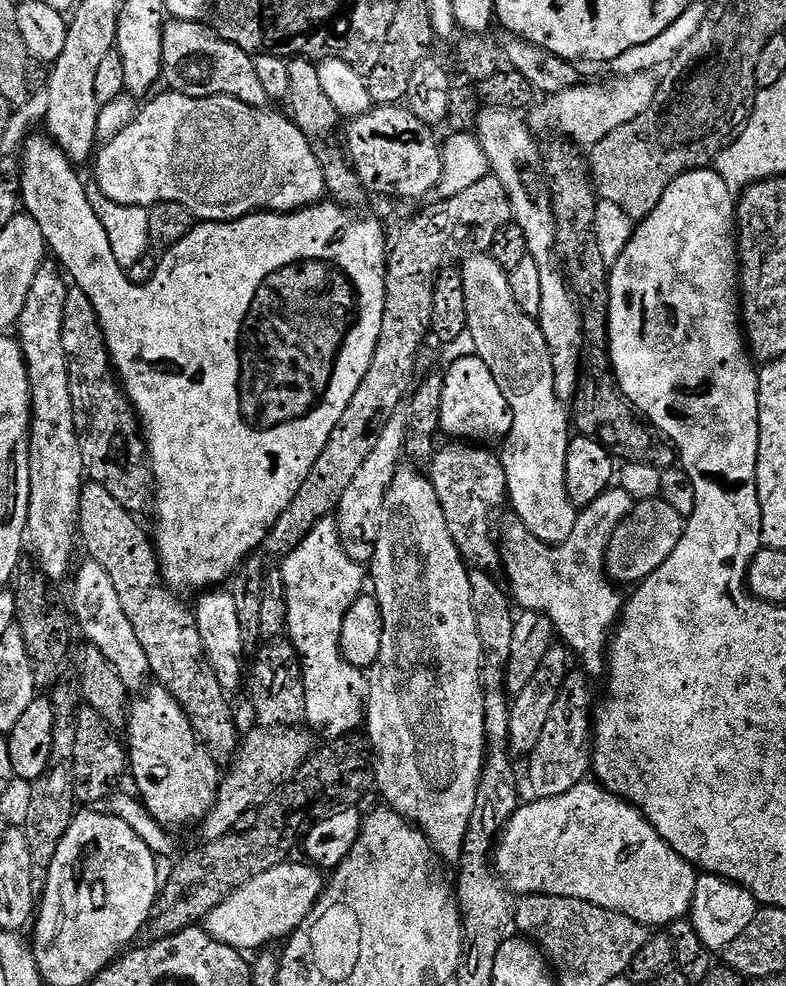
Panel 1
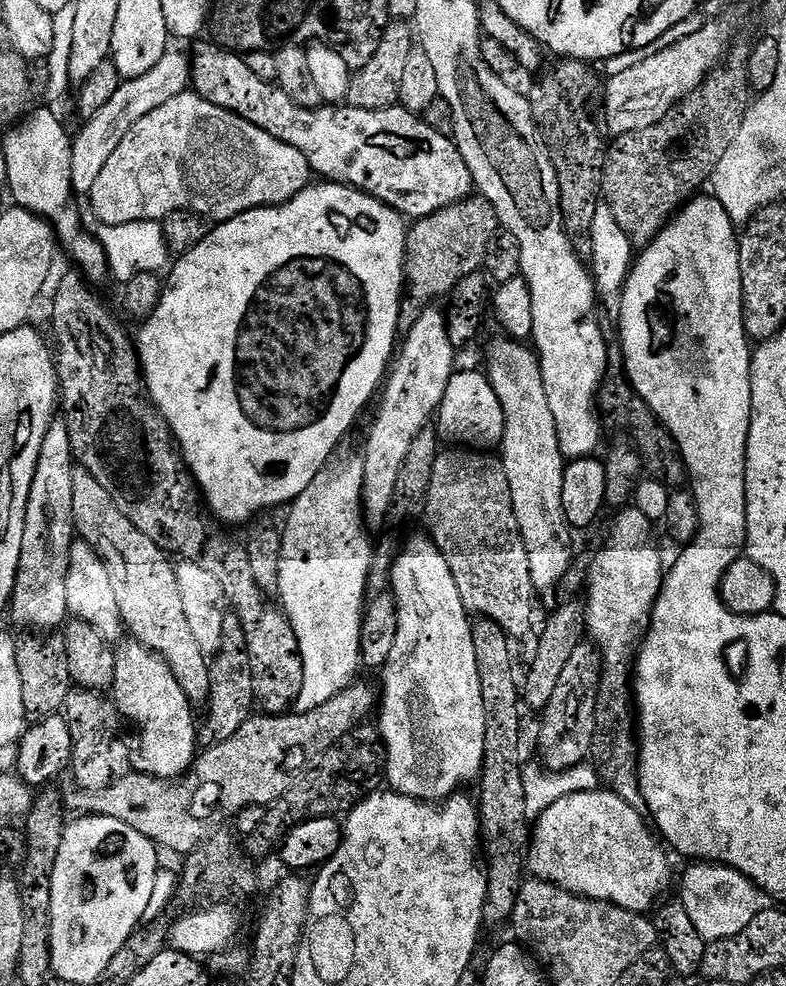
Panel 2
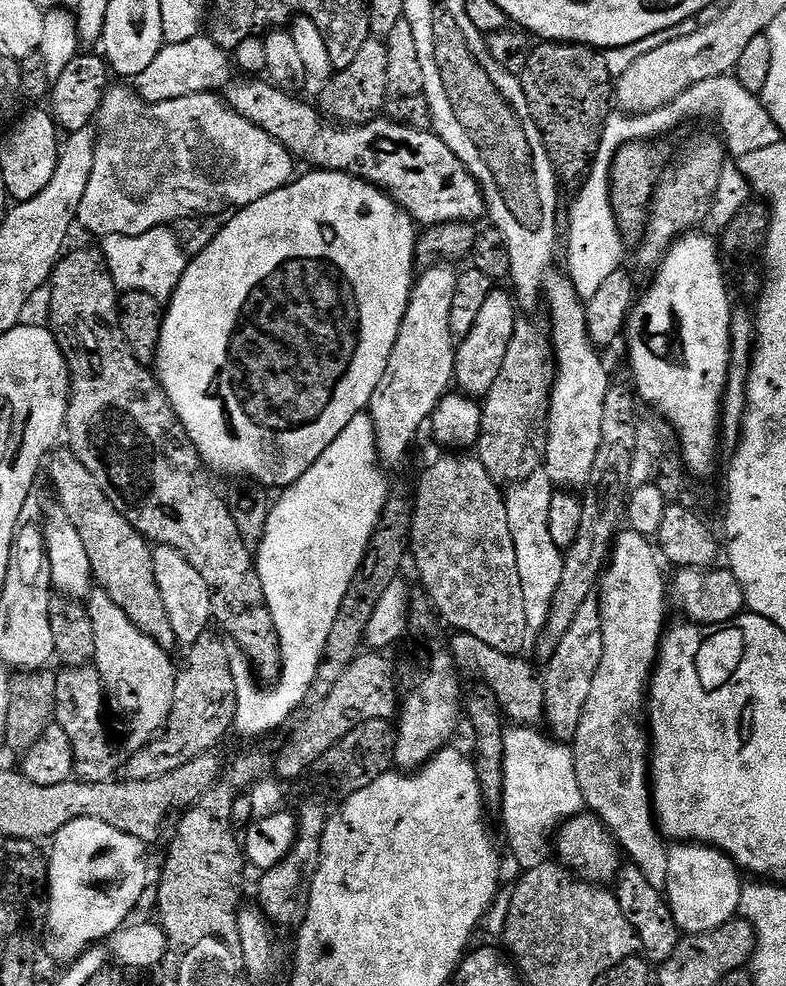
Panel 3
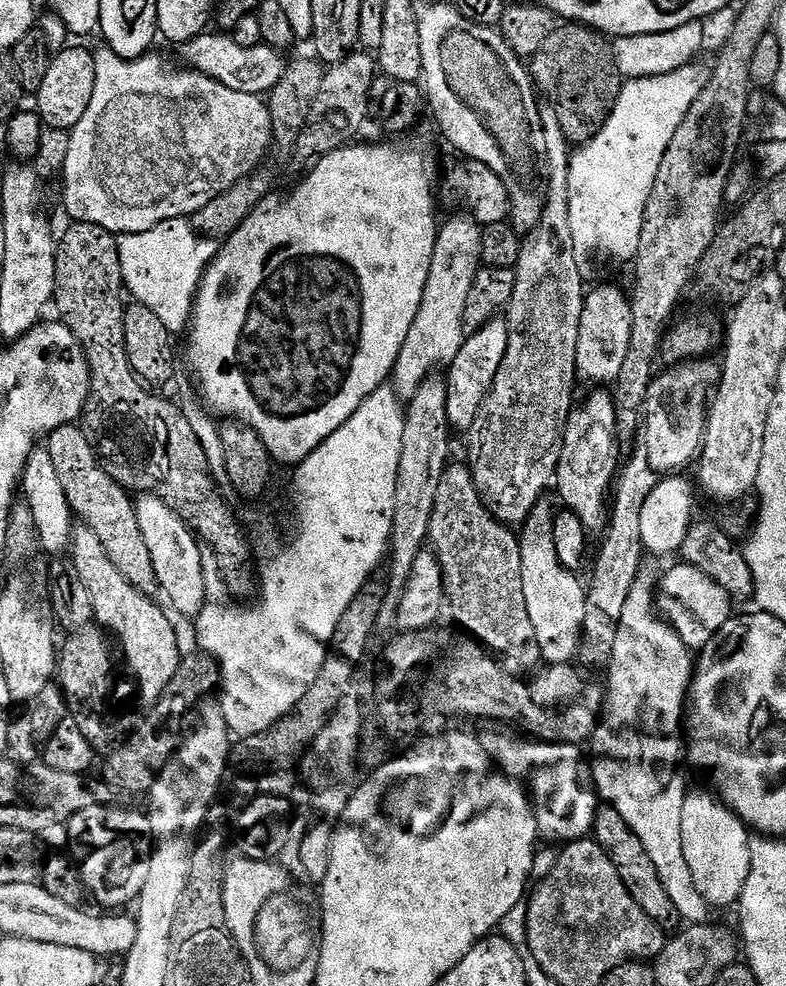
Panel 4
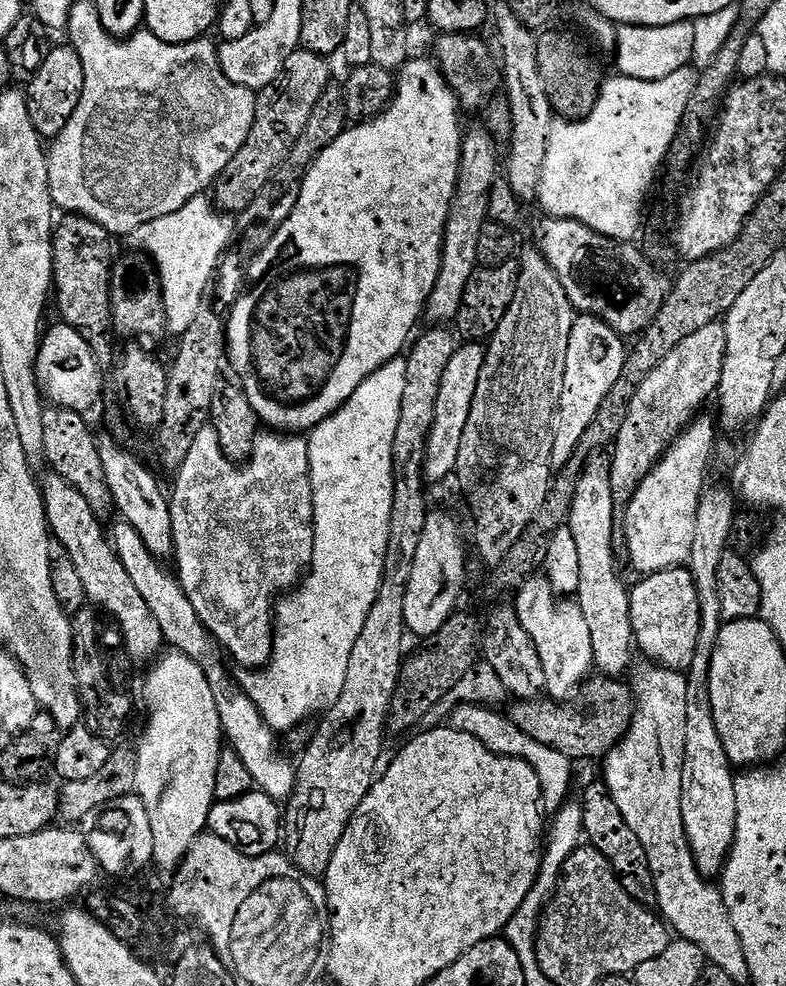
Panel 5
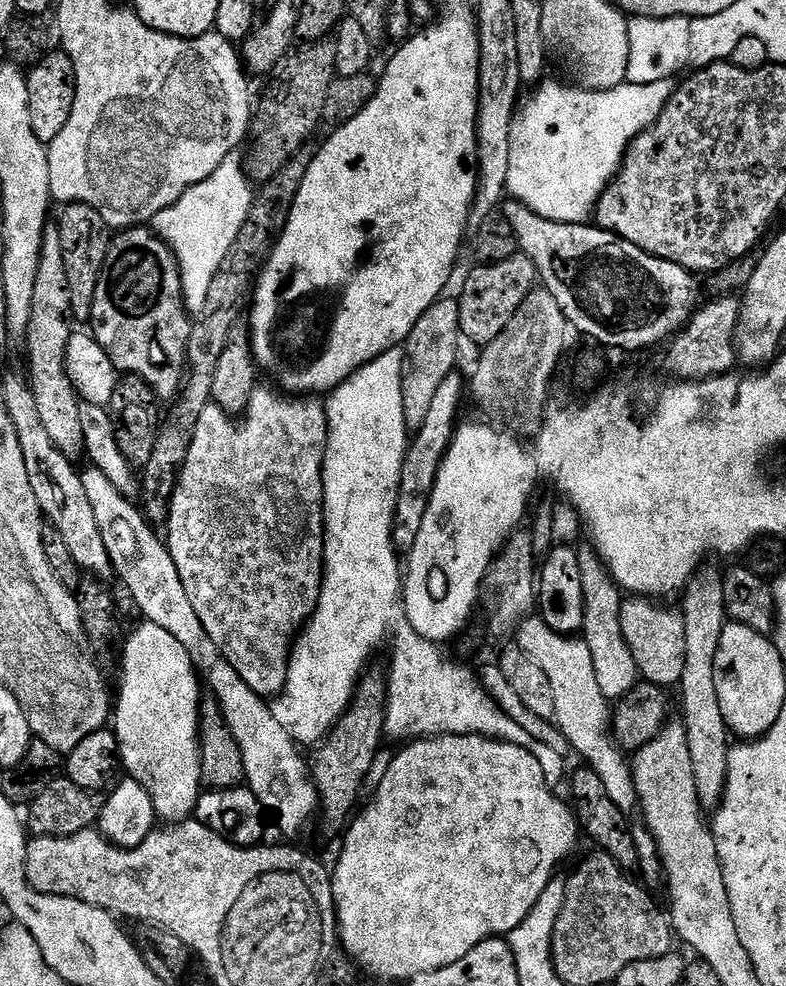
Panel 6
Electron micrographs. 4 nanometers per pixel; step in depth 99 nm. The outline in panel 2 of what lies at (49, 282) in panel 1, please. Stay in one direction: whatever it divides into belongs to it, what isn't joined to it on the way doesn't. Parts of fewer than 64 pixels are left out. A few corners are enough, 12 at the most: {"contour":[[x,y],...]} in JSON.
{"contour":[[53,419],[26,502],[10,617],[56,630],[74,544],[67,423]]}

